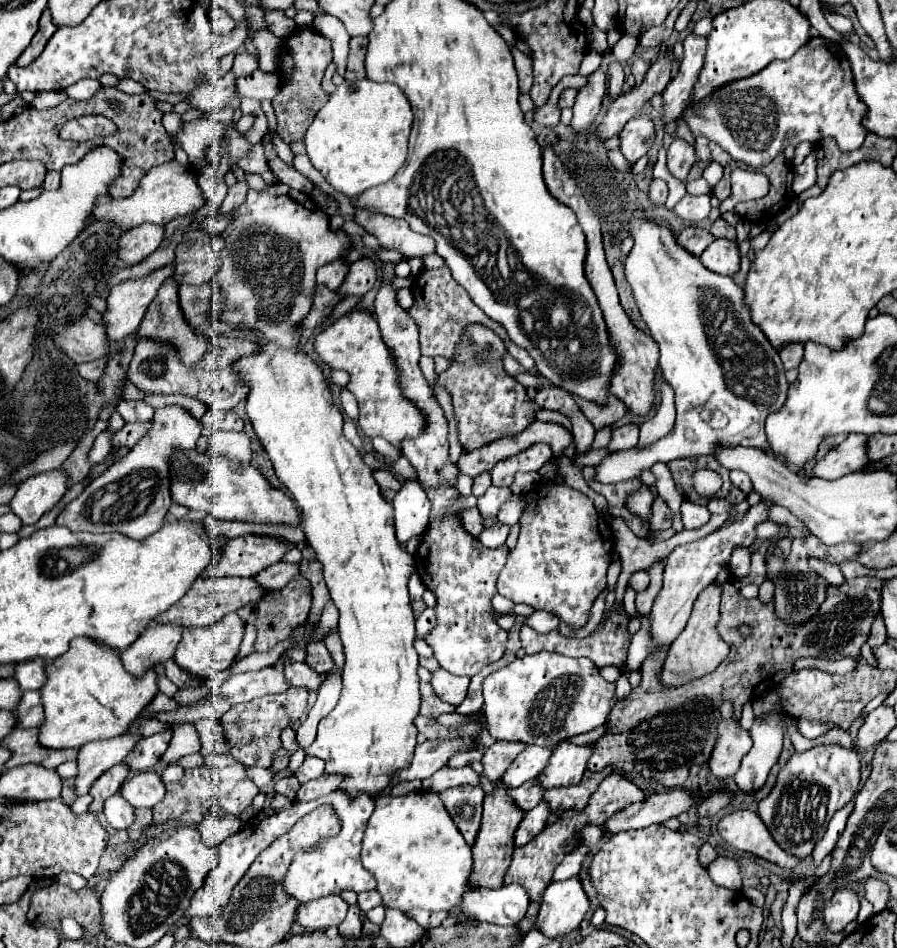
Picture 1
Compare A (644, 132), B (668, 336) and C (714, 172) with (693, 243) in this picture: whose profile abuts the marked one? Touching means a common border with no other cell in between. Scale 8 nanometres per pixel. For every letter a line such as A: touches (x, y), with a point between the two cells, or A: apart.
A: apart
B: touches (685, 248)
C: apart

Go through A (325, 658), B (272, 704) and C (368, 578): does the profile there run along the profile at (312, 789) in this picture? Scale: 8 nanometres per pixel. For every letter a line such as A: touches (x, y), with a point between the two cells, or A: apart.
A: apart
B: apart
C: touches (338, 773)

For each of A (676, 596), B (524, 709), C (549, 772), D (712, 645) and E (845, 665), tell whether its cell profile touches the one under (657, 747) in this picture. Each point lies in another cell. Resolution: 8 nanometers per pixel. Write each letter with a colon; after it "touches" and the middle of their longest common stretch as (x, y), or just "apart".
A: touches (718, 573)
B: touches (611, 710)
C: touches (590, 757)
D: touches (718, 633)
E: touches (823, 659)

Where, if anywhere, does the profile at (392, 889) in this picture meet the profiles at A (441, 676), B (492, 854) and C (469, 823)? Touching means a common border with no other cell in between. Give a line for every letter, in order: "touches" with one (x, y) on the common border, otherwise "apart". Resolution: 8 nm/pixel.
A: apart
B: touches (471, 872)
C: touches (452, 820)

